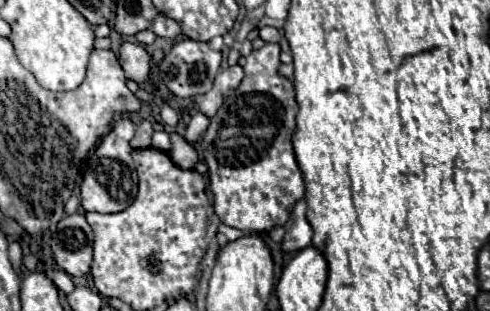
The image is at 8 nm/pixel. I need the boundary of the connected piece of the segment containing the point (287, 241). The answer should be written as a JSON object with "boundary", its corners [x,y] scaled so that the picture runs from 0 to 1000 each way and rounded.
{"boundary":[[[614,637],[598,682],[594,682],[594,701],[590,714],[582,720],[582,765],[578,765],[578,810],[602,810],[602,804],[618,804],[635,785],[635,765],[639,765],[639,740],[622,701],[622,682],[627,682],[627,656],[622,643]]]}

